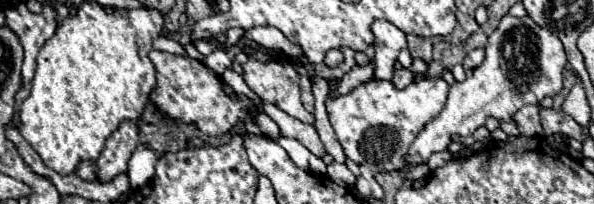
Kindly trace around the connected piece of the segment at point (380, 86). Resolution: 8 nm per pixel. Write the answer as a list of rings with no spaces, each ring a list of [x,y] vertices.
[[[419,78],[413,84],[409,84],[403,90],[397,90],[391,82],[385,80],[369,80],[361,86],[357,86],[353,92],[349,92],[347,96],[335,98],[335,100],[327,100],[327,114],[331,120],[331,126],[347,154],[347,158],[351,158],[357,164],[369,166],[373,172],[391,172],[391,170],[399,170],[403,168],[403,152],[407,152],[411,140],[415,140],[415,136],[425,128],[427,122],[431,122],[435,116],[439,116],[445,100],[447,100],[447,82],[445,80],[425,80]]]

